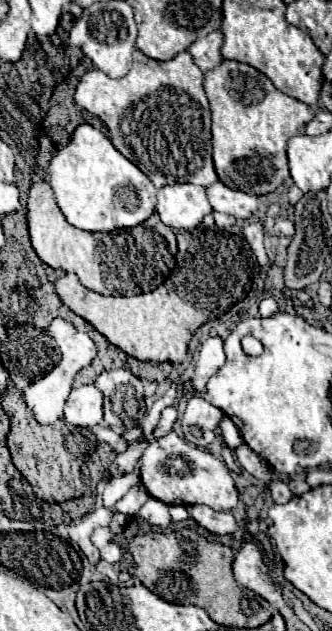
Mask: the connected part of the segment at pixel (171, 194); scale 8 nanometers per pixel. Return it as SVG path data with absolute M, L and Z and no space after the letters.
M173 184L157 192L157 212L161 222L173 230L193 230L213 208L203 186Z

